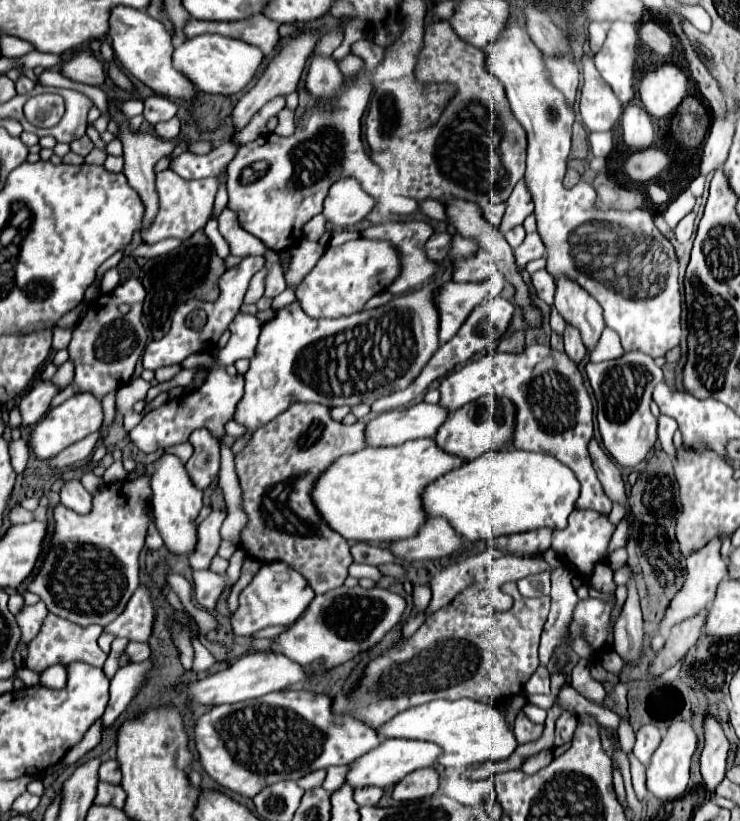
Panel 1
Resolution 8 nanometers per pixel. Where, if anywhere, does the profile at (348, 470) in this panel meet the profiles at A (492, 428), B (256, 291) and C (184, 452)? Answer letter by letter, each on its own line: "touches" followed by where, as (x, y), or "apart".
A: touches (446, 451)
B: apart
C: apart

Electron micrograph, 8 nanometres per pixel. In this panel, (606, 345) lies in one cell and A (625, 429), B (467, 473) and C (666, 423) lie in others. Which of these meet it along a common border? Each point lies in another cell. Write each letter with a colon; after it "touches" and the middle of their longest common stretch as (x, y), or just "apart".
A: touches (606, 360)
B: apart
C: apart

